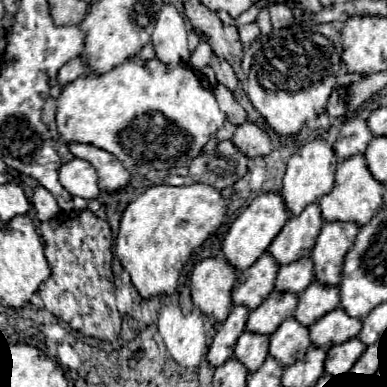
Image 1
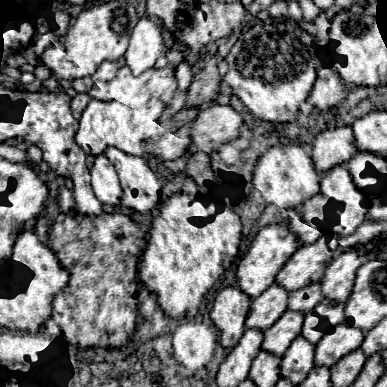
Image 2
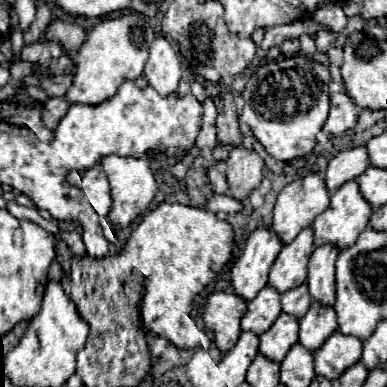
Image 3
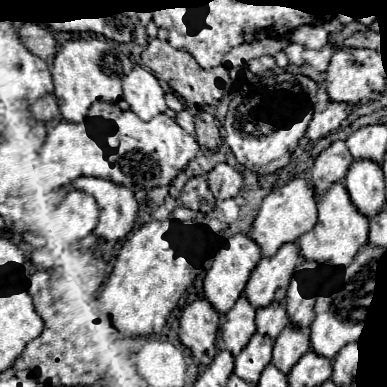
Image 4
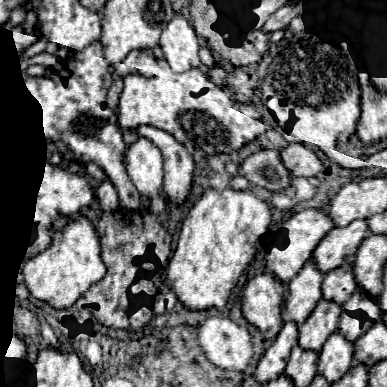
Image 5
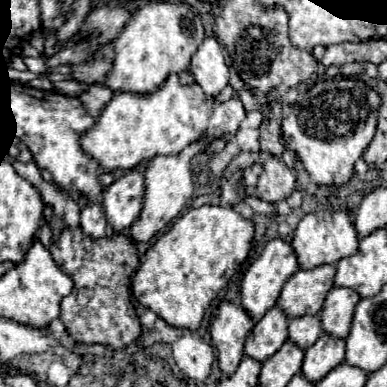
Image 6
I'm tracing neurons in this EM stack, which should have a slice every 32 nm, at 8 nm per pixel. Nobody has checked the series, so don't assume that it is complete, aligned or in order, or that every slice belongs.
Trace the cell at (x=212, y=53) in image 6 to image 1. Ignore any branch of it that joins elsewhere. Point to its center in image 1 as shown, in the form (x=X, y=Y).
(x=171, y=40)

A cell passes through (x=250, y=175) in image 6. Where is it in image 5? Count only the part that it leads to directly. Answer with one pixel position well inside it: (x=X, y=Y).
(x=266, y=172)

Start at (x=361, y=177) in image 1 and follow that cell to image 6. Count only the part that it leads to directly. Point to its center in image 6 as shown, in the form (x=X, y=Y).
(x=374, y=268)

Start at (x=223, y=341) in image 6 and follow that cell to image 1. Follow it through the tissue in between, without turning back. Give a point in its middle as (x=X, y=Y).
(x=211, y=286)

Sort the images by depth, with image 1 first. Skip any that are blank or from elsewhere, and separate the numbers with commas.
1, 5, 4, 2, 3, 6

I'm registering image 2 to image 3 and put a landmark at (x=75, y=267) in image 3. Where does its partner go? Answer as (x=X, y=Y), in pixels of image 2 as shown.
(x=59, y=221)

